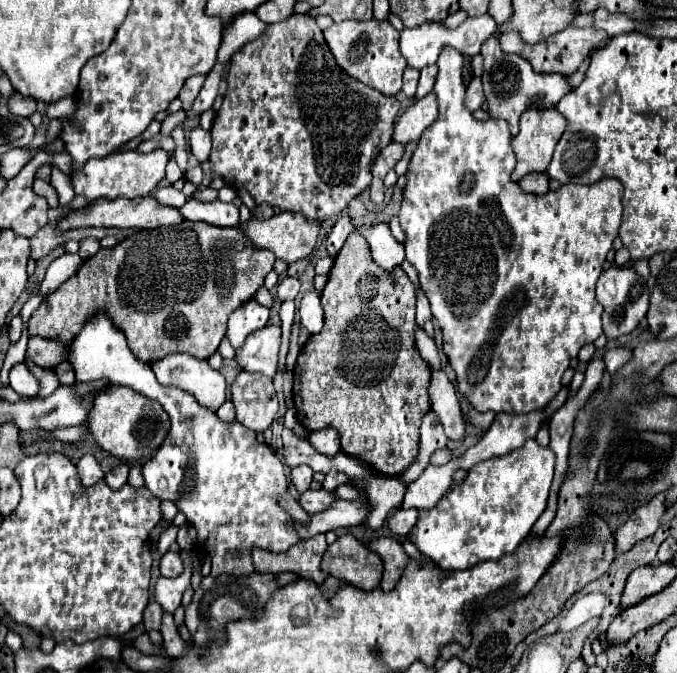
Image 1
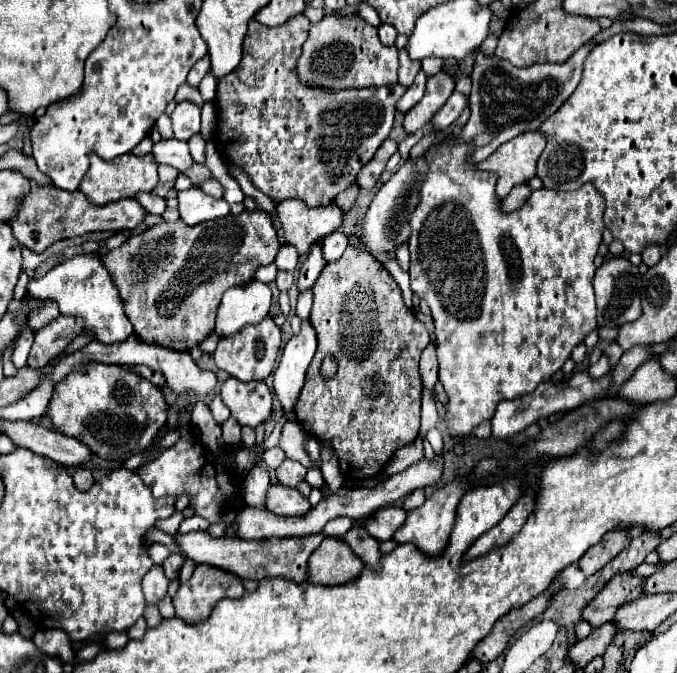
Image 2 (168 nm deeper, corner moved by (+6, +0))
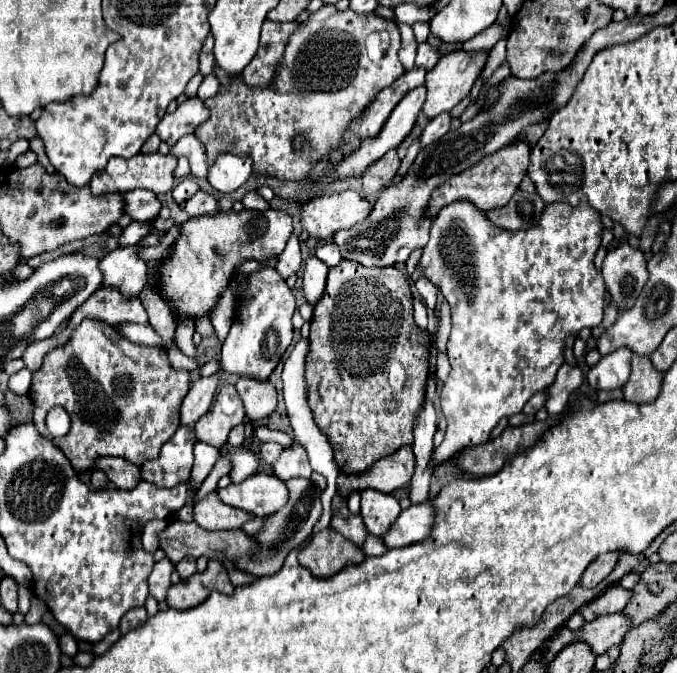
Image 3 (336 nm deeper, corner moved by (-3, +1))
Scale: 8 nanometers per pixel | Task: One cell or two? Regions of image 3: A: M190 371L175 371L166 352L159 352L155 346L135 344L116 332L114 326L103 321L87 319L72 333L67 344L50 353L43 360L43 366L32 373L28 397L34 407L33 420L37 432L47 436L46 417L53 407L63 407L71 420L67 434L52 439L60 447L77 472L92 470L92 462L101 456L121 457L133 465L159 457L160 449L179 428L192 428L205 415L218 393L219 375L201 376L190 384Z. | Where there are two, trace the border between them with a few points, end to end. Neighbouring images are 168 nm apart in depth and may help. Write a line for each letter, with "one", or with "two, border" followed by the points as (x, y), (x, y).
A: two, border (190, 384), (179, 407), (178, 425), (180, 427)

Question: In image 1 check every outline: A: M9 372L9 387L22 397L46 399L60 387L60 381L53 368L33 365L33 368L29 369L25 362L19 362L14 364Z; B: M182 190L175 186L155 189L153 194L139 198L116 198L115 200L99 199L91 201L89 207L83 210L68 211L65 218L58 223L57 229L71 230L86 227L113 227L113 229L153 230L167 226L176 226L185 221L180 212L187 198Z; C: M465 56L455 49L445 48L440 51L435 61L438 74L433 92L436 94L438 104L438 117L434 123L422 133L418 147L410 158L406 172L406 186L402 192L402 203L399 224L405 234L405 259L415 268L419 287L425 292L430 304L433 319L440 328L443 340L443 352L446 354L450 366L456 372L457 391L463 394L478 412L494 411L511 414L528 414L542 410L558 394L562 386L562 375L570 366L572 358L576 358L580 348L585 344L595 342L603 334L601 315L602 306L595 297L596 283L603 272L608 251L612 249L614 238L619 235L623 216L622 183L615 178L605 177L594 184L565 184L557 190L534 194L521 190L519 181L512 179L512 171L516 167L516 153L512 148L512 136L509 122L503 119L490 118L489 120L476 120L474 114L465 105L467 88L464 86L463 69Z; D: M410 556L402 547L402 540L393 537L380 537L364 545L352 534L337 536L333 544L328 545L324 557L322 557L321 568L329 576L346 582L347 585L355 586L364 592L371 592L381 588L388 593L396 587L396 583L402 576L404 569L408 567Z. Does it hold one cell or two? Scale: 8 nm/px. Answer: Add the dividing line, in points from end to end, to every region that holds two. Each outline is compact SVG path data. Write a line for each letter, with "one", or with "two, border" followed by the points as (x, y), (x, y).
A: two, border (31, 369), (31, 373), (38, 382), (37, 396)
B: two, border (152, 194), (162, 204), (174, 205), (179, 208)
C: one
D: two, border (366, 546), (379, 557), (382, 563), (379, 587)

